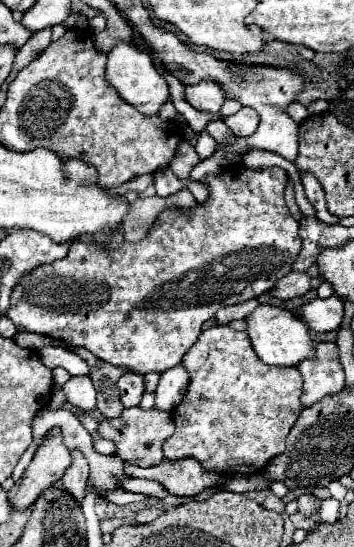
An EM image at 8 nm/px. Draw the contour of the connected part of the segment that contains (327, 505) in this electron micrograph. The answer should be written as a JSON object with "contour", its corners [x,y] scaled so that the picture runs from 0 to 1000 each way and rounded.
{"contour":[[[927,910],[927,914],[910,914],[910,925],[904,925],[904,951],[910,954],[949,954],[955,951],[955,914],[944,910]]]}

